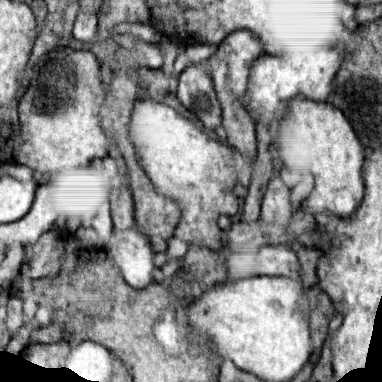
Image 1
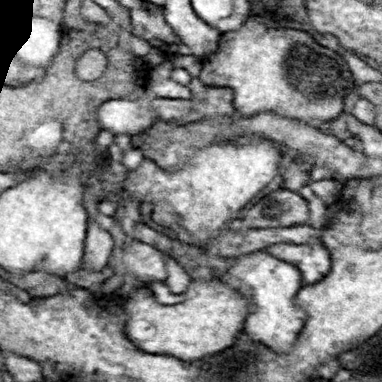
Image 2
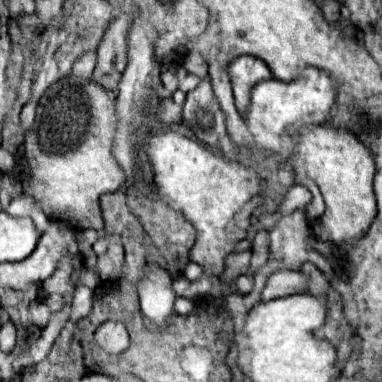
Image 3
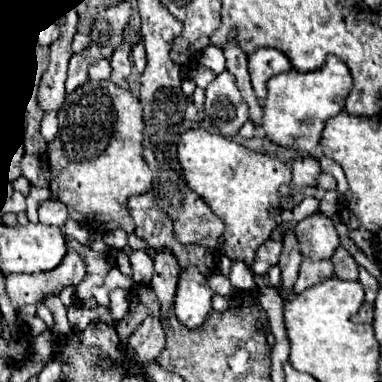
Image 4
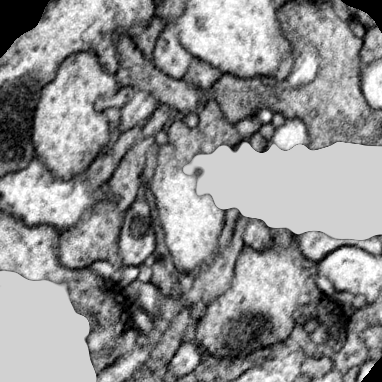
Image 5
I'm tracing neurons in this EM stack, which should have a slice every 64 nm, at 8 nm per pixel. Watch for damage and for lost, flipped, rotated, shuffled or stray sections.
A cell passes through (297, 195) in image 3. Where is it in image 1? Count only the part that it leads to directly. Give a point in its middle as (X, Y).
(291, 178)

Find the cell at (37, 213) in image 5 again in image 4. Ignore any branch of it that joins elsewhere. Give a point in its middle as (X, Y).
(298, 105)

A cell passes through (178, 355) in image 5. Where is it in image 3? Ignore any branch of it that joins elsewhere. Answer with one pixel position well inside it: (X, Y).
(85, 67)

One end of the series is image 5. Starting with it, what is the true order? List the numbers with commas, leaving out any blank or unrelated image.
5, 1, 2, 3, 4

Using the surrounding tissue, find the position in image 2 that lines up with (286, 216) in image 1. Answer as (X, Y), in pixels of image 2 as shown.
(140, 270)

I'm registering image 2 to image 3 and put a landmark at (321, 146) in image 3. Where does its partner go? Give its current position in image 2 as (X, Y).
(221, 316)

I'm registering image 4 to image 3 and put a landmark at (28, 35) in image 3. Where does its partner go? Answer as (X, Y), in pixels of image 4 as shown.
(44, 42)

